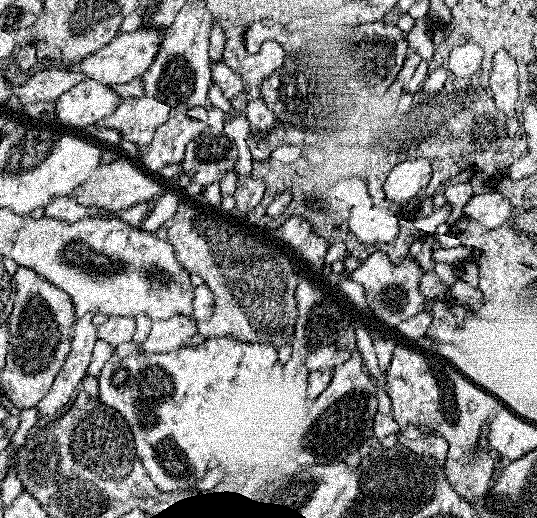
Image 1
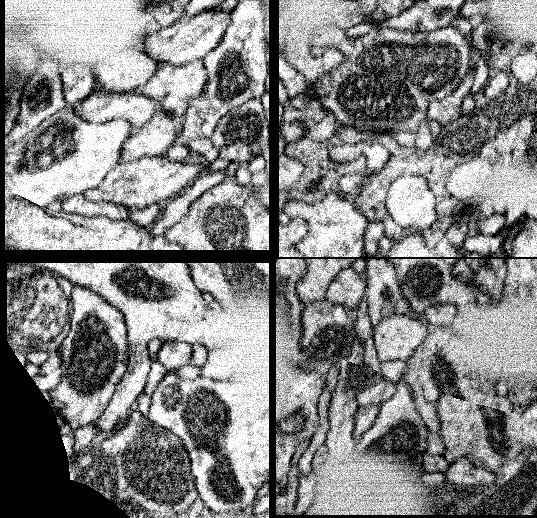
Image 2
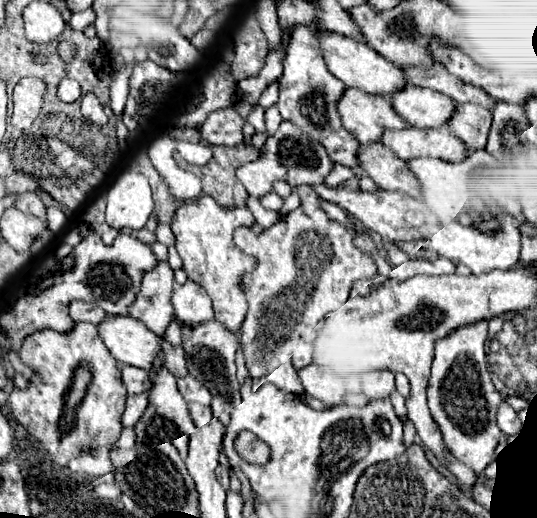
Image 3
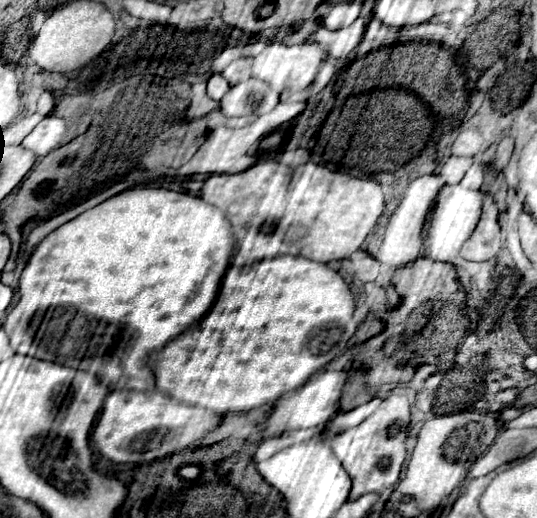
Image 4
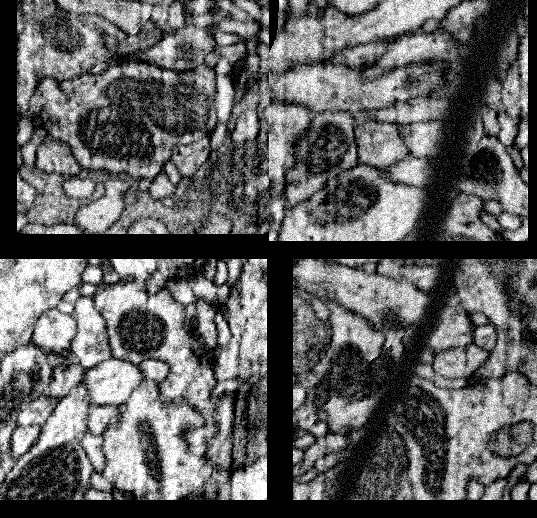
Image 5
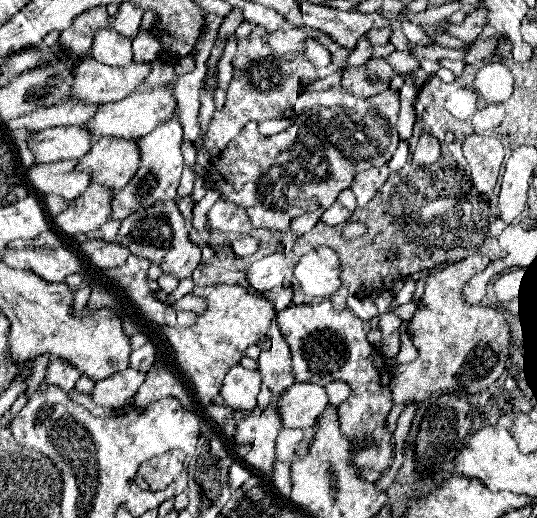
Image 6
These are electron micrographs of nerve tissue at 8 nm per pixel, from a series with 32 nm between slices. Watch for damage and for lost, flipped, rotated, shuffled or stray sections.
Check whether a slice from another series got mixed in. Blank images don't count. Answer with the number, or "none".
4

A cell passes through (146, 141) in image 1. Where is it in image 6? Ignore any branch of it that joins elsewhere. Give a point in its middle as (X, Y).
(113, 162)

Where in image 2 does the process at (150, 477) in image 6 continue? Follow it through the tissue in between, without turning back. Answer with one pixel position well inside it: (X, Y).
(290, 425)

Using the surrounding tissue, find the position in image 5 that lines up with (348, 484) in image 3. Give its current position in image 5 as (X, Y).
(411, 454)

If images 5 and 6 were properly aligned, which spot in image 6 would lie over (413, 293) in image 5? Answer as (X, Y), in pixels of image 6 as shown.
(40, 279)

